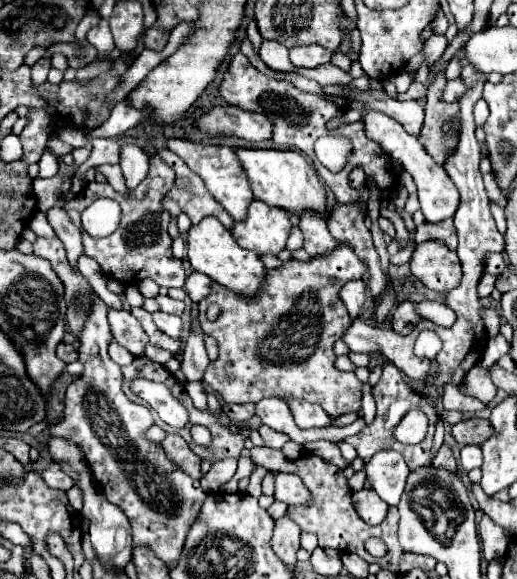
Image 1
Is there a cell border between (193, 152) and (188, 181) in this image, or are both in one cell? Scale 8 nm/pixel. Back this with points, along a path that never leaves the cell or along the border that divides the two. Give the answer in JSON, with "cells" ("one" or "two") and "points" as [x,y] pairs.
{"cells":"two","points":[[166,147],[171,152],[177,154],[195,174],[198,174],[203,179],[207,190],[231,214],[234,221]]}

